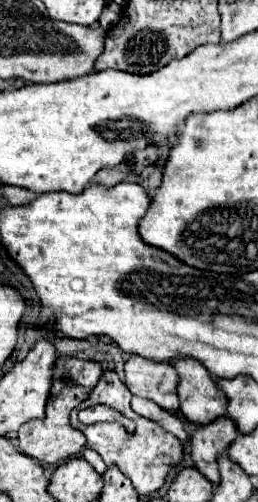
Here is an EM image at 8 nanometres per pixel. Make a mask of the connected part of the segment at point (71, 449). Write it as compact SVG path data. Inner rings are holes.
M78 359L78 361L62 363L62 367L58 369L58 377L56 377L52 395L48 397L46 417L40 421L30 419L28 423L24 423L18 429L20 451L28 457L38 459L40 463L46 463L46 465L52 465L52 463L58 463L66 457L76 455L86 445L86 437L84 437L84 433L70 427L68 417L70 417L70 411L74 407L78 407L90 395L90 391L96 387L100 377L102 377L102 365L96 361L80 361Z

